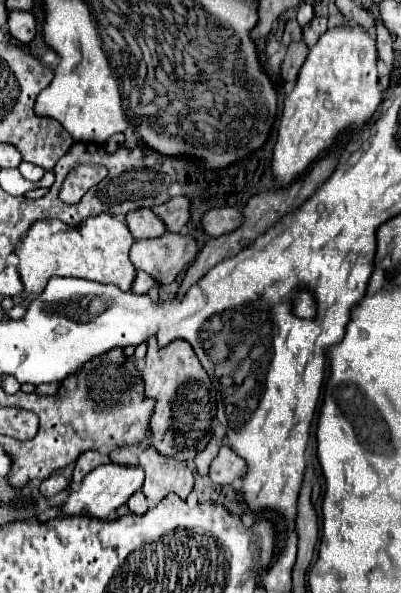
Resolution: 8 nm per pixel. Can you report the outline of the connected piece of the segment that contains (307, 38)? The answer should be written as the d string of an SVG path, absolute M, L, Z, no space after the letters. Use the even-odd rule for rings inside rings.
M313 17L311 23L307 23L303 27L303 41L307 43L307 47L313 47L317 43L317 39L327 31L327 17Z

